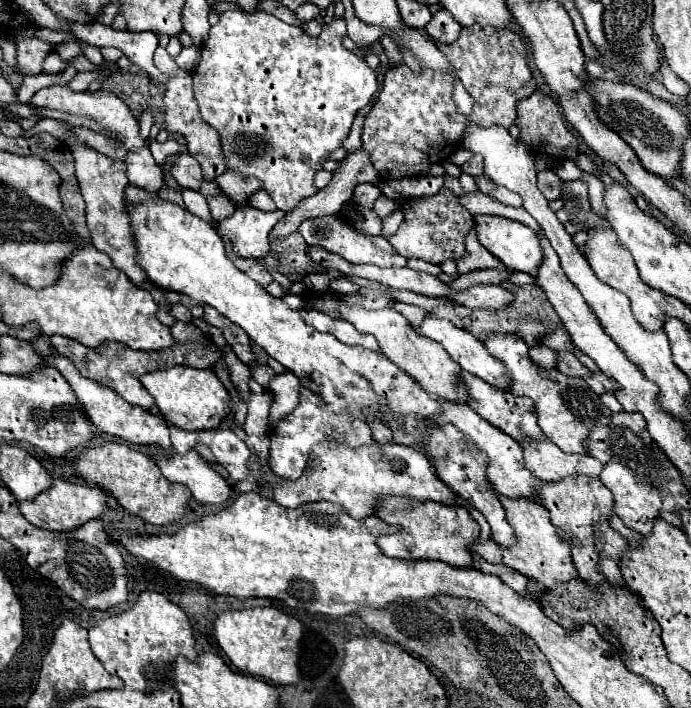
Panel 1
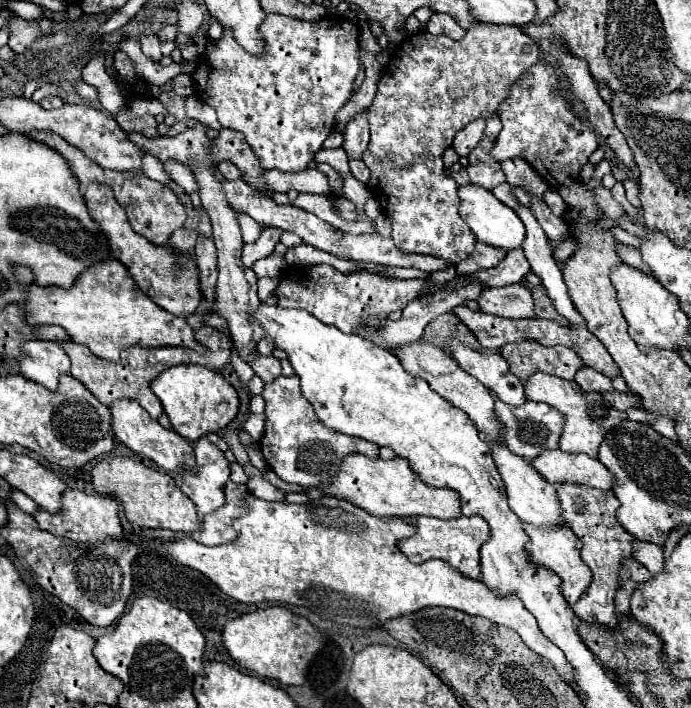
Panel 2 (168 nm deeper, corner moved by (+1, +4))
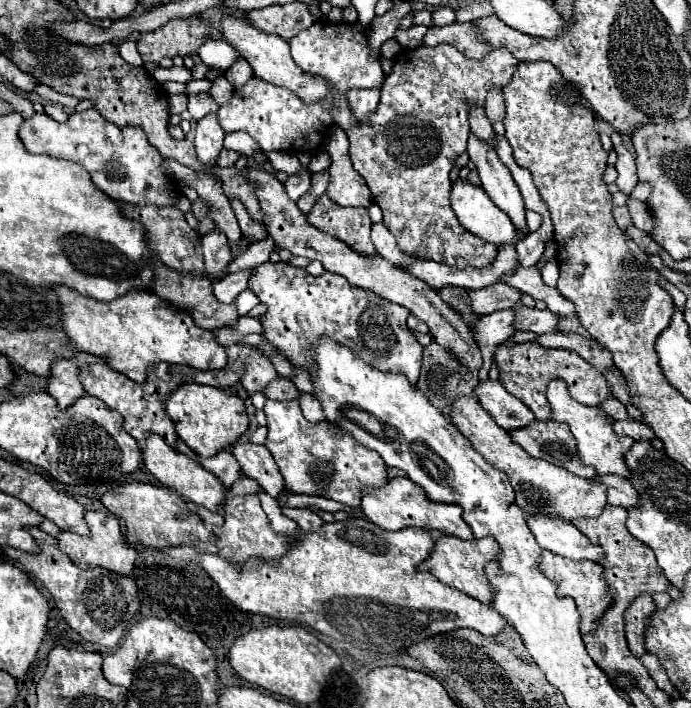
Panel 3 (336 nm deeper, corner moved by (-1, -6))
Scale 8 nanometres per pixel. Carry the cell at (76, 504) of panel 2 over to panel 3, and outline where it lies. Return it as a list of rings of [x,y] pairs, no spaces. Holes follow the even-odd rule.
[[[88,511],[86,513],[86,523],[90,527],[90,537],[80,537],[76,533],[66,533],[62,531],[58,537],[60,549],[70,557],[70,561],[82,569],[90,567],[104,567],[108,571],[116,571],[120,575],[132,575],[138,563],[138,553],[130,549],[128,543],[122,543],[122,533],[120,533],[120,523],[114,515],[104,515],[98,511]]]

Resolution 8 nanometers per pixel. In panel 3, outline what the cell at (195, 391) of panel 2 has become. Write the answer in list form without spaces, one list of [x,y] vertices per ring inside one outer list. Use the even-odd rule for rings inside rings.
[[[188,383],[178,387],[168,401],[166,411],[176,425],[178,437],[198,455],[198,457],[214,457],[218,451],[236,443],[236,439],[248,429],[246,407],[240,397],[230,395],[216,387],[206,387],[198,383]]]

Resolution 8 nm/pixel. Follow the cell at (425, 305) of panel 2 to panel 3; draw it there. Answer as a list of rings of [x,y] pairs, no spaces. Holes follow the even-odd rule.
[[[502,281],[482,287],[478,291],[468,291],[468,293],[470,293],[474,313],[480,313],[480,315],[510,309],[516,303],[520,303],[520,297],[522,297],[522,293],[518,289],[514,289]]]

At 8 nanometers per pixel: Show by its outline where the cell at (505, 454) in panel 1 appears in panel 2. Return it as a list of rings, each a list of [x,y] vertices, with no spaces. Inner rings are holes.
[[[490,441],[490,451],[492,451],[494,463],[498,467],[498,473],[504,479],[510,509],[522,521],[528,521],[528,523],[534,523],[534,525],[560,525],[562,523],[560,503],[558,503],[558,497],[556,497],[554,485],[544,481],[544,477],[540,477],[540,473],[536,473],[536,469],[530,465],[530,461],[524,461],[522,457],[516,457],[516,453],[512,453],[504,443]]]

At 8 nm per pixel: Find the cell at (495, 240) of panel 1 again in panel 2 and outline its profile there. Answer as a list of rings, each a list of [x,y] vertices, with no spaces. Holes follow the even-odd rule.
[[[466,185],[466,187],[458,189],[458,195],[462,201],[460,203],[460,217],[466,221],[466,225],[470,227],[470,231],[476,235],[476,239],[480,243],[486,243],[486,245],[492,245],[492,247],[498,247],[504,251],[520,249],[524,245],[526,231],[524,231],[520,217],[510,207],[500,203],[490,191],[480,189],[476,185]]]

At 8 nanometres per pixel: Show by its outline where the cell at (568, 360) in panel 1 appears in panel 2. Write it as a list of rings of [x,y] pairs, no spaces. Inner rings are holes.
[[[584,365],[578,373],[576,373],[576,379],[574,379],[582,389],[586,391],[610,391],[612,389],[612,383],[606,375],[598,373],[596,369]]]

